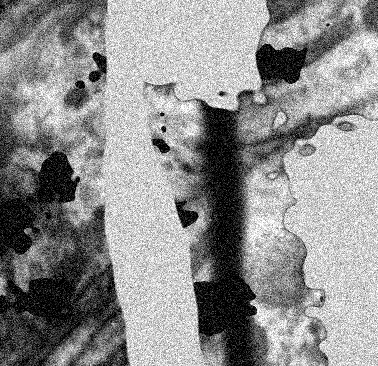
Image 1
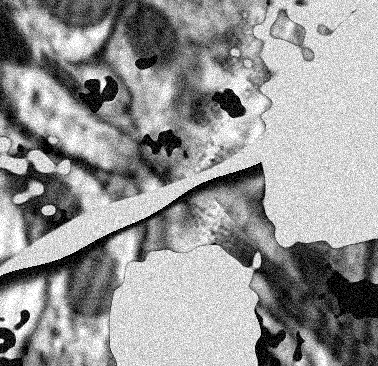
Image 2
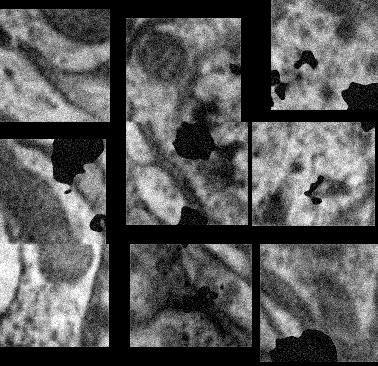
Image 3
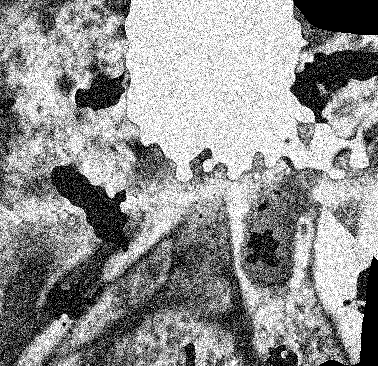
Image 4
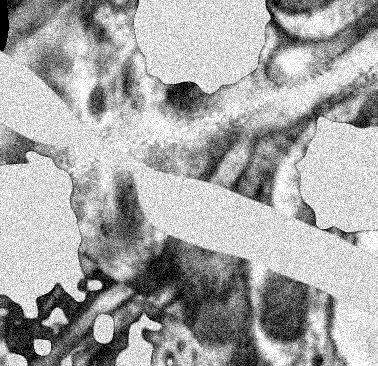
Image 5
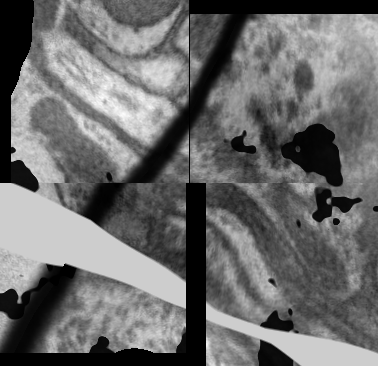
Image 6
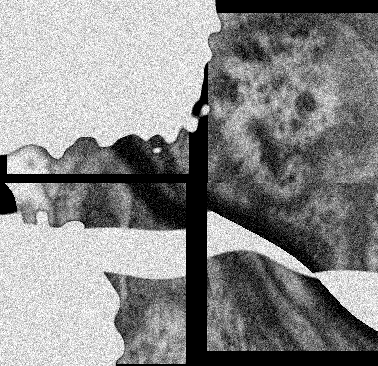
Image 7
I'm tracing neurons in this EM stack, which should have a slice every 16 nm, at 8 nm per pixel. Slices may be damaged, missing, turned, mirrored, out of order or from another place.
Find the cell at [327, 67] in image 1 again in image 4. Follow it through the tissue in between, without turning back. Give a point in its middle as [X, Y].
[371, 94]

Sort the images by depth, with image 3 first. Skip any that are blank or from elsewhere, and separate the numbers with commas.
3, 4, 2, 1, 5, 6, 7

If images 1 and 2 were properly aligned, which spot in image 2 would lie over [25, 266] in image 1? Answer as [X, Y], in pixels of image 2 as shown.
[351, 254]

